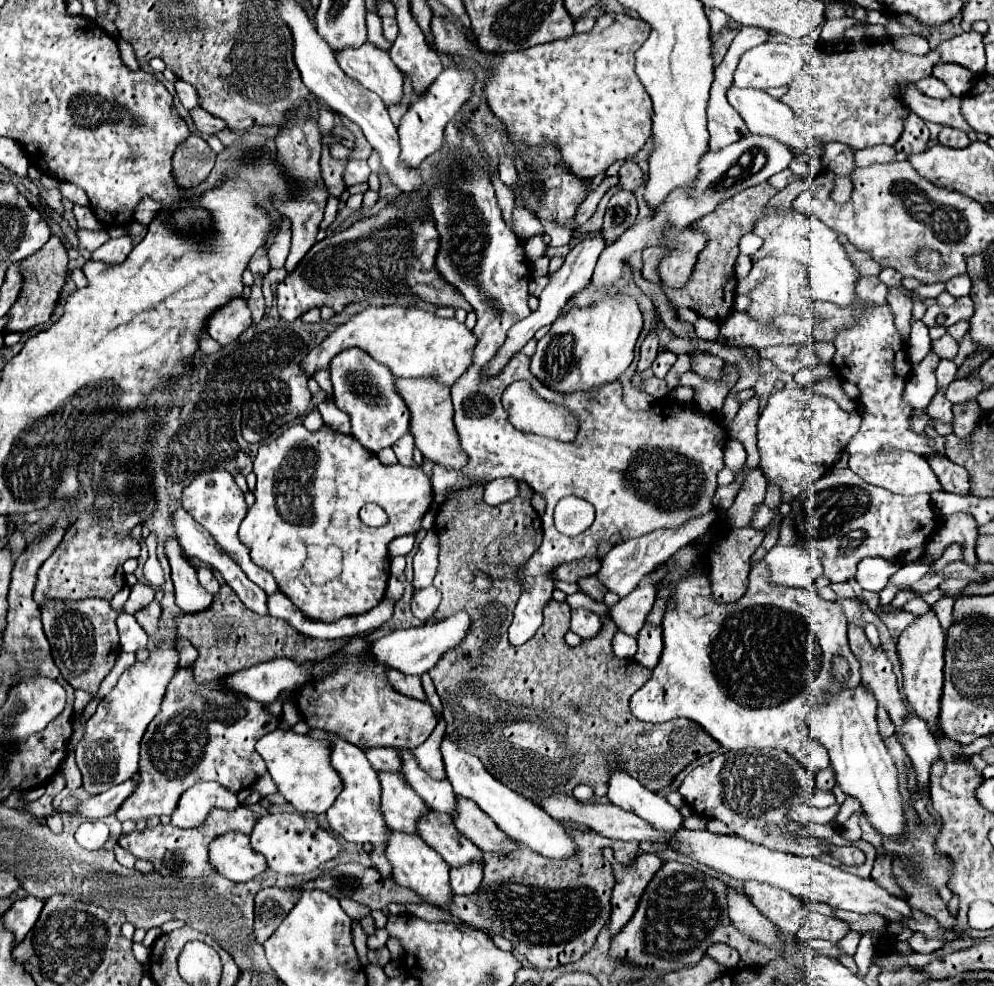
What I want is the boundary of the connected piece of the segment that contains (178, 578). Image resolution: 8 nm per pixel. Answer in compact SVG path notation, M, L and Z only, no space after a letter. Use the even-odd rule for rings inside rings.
M167 539L167 557L171 563L171 577L175 583L175 603L183 613L201 613L209 609L213 595L207 593L199 581L195 569L187 563L187 557L181 555L181 547L175 539Z

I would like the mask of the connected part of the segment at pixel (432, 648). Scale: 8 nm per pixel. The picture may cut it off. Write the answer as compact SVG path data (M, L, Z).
M465 611L455 613L453 617L439 621L439 623L425 623L421 627L413 627L413 629L397 629L387 633L385 637L377 639L377 641L369 641L367 651L371 653L371 657L377 661L377 665L389 667L389 669L397 669L405 675L417 675L421 677L423 673L427 673L449 649L453 649L455 645L459 645L459 641L463 641L463 637L467 635L469 629L469 615Z

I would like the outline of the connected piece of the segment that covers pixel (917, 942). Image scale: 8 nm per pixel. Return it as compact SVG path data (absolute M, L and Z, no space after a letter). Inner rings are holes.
M916 933L908 940L910 947L915 953L929 954L937 949L941 949L945 943L937 941L937 939L927 939L923 934Z

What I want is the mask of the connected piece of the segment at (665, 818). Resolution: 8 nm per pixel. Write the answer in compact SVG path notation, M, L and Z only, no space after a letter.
M619 767L611 769L607 797L613 805L639 815L641 819L649 821L649 825L655 825L655 829L663 829L667 833L667 843L671 843L675 833L683 829L681 813L671 803L667 803L665 797L647 791L637 779L629 777Z

